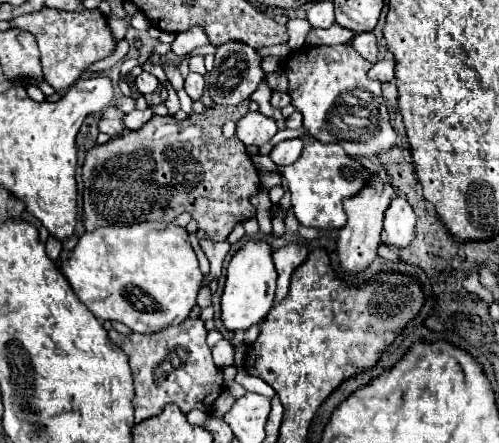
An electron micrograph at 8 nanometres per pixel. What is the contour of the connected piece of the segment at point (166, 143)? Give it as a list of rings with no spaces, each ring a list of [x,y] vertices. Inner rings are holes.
[[[250,100],[240,102],[238,106],[210,106],[210,108],[206,108],[206,112],[202,112],[202,114],[190,114],[190,116],[188,116],[186,120],[182,120],[182,122],[178,122],[174,116],[154,116],[154,118],[152,118],[150,122],[146,122],[140,130],[136,130],[136,132],[126,132],[126,134],[122,134],[120,138],[112,138],[110,142],[106,142],[106,144],[102,144],[102,146],[94,146],[94,148],[90,148],[90,150],[86,152],[86,160],[84,160],[84,166],[82,166],[82,180],[84,180],[84,212],[82,212],[82,222],[84,222],[84,226],[86,226],[86,230],[96,230],[96,228],[104,226],[104,222],[108,222],[108,224],[136,224],[136,222],[148,222],[148,220],[156,220],[156,222],[172,222],[172,220],[174,220],[176,216],[180,216],[182,212],[190,212],[192,218],[198,222],[198,238],[208,238],[208,240],[226,240],[228,234],[232,232],[234,224],[244,222],[244,220],[250,218],[250,216],[256,216],[256,210],[254,210],[254,206],[250,204],[250,196],[254,196],[254,194],[258,192],[258,188],[260,188],[260,184],[258,184],[258,172],[256,172],[256,168],[254,168],[250,156],[246,154],[244,144],[238,140],[238,136],[226,138],[226,136],[222,134],[222,126],[224,126],[224,122],[226,122],[226,120],[240,120],[242,116],[246,116],[246,112],[248,112],[248,104],[250,104]]]

